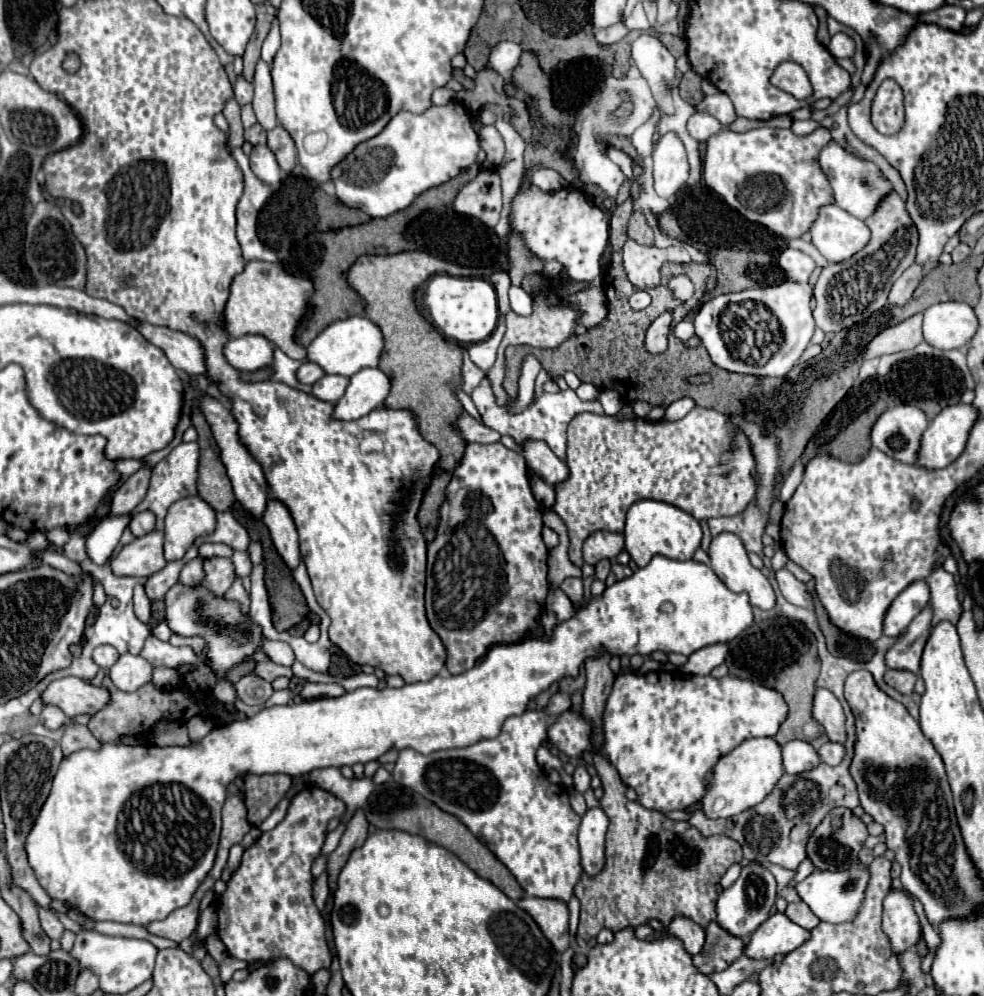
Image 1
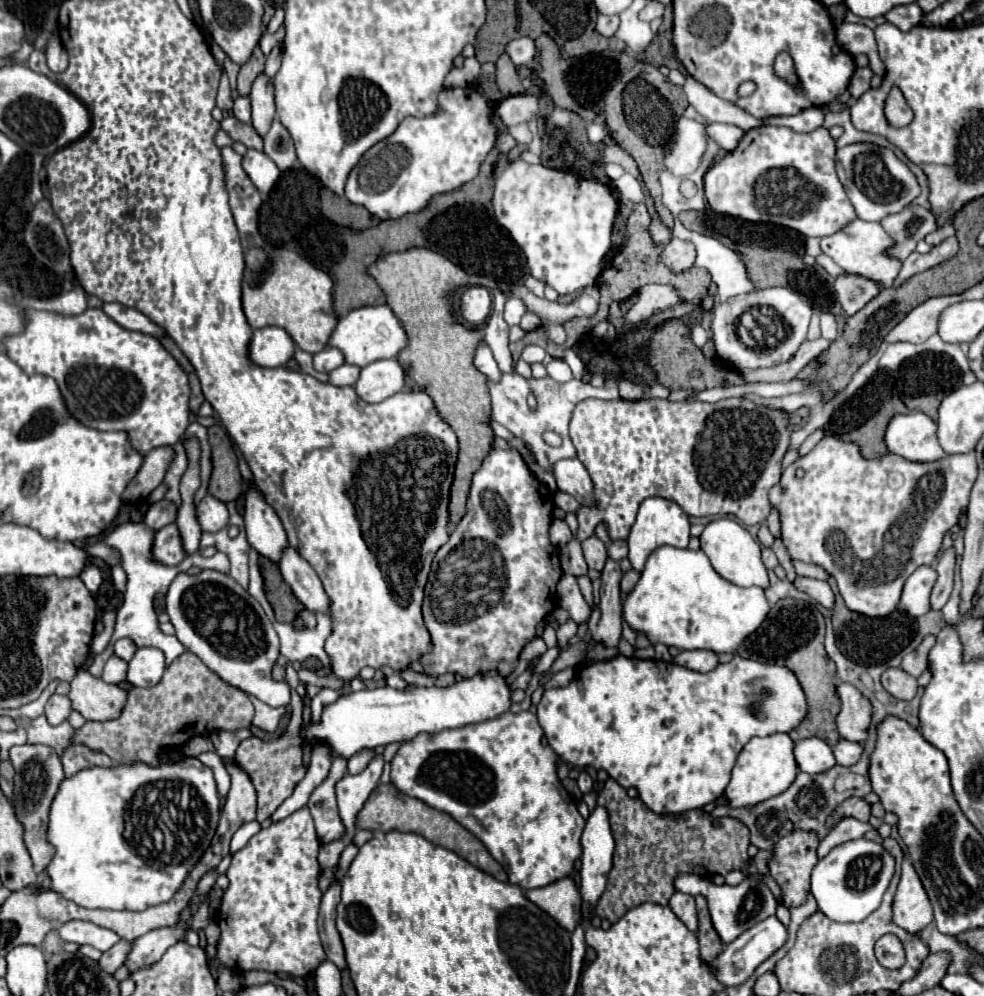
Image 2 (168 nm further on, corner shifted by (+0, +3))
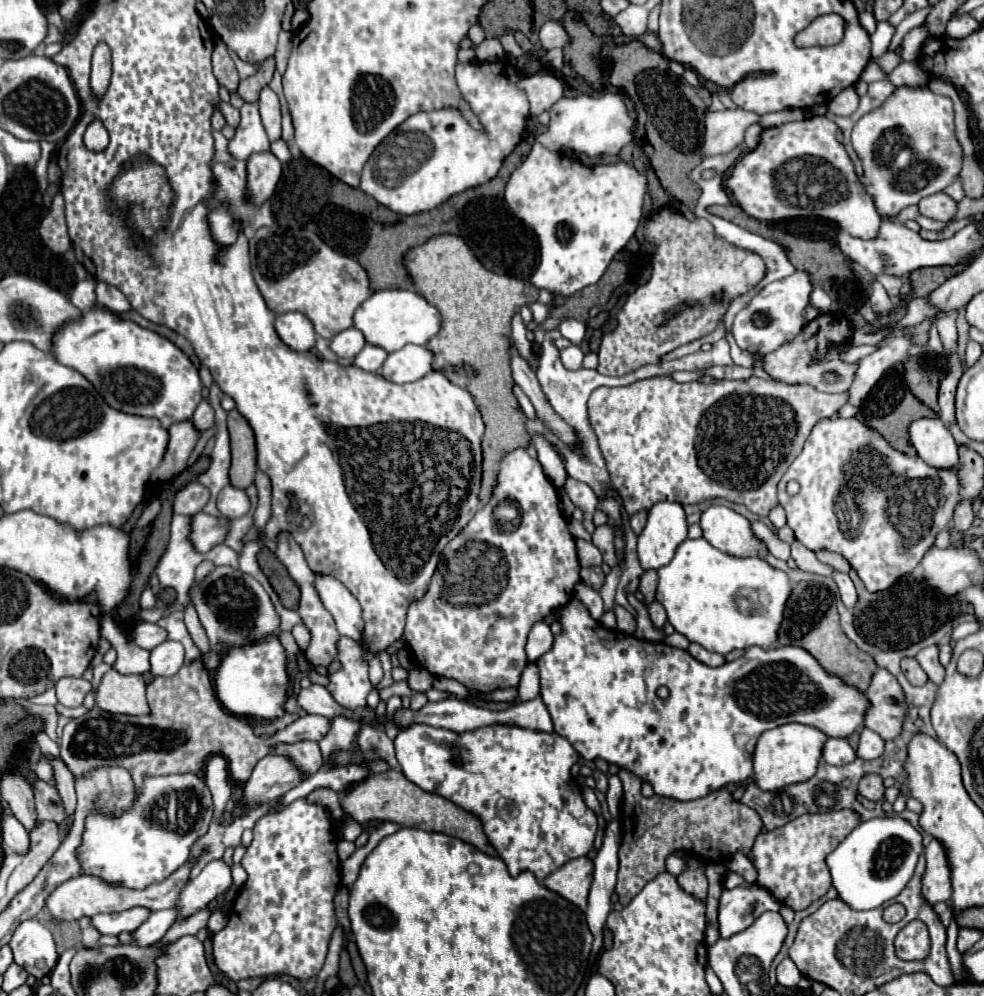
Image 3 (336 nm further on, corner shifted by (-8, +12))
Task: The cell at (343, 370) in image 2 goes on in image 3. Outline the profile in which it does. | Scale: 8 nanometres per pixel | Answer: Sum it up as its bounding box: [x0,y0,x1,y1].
[355,344,389,372]

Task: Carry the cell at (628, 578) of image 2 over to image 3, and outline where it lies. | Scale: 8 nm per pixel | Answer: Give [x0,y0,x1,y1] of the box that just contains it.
[639,570,657,606]

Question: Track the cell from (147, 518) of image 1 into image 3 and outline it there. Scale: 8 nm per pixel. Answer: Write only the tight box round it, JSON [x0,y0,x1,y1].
[173,482,211,516]

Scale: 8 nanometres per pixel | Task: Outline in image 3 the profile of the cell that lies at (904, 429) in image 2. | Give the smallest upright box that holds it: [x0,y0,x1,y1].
[909,418,959,470]

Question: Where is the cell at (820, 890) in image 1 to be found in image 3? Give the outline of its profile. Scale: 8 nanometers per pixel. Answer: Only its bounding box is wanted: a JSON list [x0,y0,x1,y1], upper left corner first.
[827,816,923,910]

